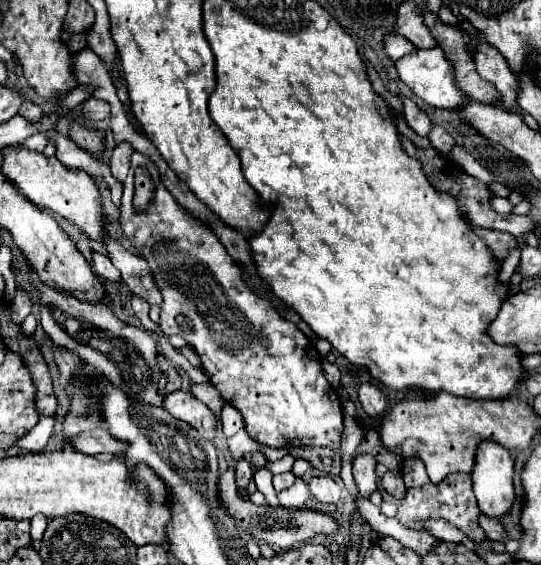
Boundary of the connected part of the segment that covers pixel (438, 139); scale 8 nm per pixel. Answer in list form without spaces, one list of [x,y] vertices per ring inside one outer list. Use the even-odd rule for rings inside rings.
[[[434,125],[434,129],[430,131],[428,139],[430,139],[432,145],[434,145],[438,151],[442,151],[442,153],[448,153],[448,151],[454,149],[454,141],[452,141],[452,137],[450,137],[442,127],[438,127],[438,125]]]

